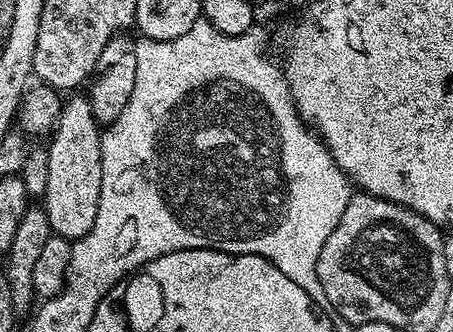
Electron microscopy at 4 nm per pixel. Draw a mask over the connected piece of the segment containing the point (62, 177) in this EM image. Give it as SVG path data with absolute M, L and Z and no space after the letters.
M88 96L73 97L61 107L61 116L57 118L52 130L53 142L48 142L50 167L48 168L47 189L43 198L43 208L49 217L50 230L58 237L76 239L87 235L95 227L95 215L99 211L99 191L103 187L103 163L101 162L101 134L97 121L93 118Z

